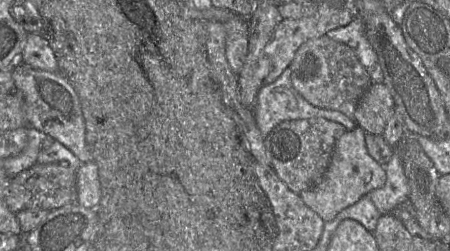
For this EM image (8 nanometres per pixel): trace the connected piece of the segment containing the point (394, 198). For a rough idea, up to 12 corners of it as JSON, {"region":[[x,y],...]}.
{"region":[[397,152],[385,184],[367,194],[381,214],[392,213],[410,192]]}

